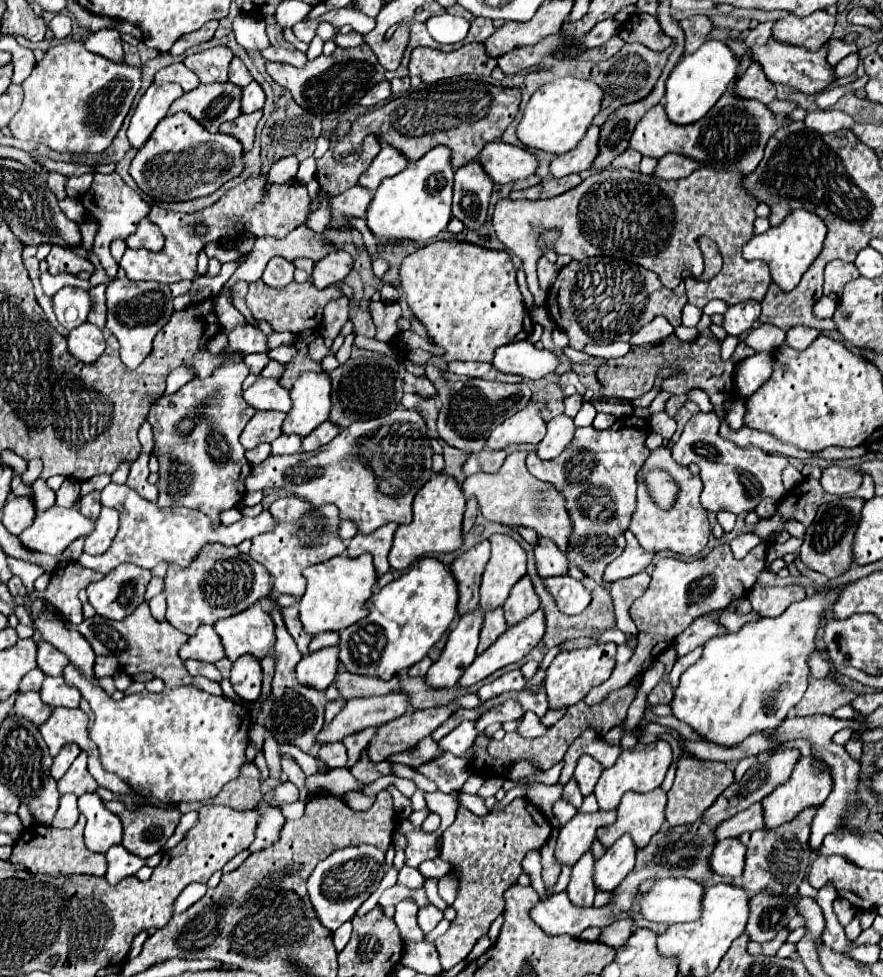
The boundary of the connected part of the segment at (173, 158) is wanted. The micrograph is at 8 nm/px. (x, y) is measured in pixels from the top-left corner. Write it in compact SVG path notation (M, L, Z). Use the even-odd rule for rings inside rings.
M180 111L164 117L144 147L138 149L130 175L136 185L154 201L190 201L218 191L226 181L244 171L244 149L240 141L226 133L210 133L192 115Z

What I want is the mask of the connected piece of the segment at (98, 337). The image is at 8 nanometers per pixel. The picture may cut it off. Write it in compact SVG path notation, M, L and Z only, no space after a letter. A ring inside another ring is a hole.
M82 323L68 333L68 351L84 363L96 361L104 351L104 335L92 323Z

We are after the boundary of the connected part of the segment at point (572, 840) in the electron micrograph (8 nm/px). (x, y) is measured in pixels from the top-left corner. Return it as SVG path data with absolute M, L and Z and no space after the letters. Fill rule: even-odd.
M616 809L596 813L576 813L558 835L556 859L562 865L574 865L590 847L596 837L596 829L616 821Z

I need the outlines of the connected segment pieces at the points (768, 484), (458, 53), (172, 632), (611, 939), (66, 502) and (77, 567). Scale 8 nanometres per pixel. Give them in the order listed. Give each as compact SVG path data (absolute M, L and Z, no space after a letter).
M700 411L692 415L678 443L672 447L672 457L684 467L688 467L690 463L696 463L700 467L700 479L704 483L700 501L708 511L728 509L740 515L752 511L766 497L778 501L786 495L786 489L782 485L782 471L788 467L788 457L778 453L766 453L762 449L740 449L730 441L720 439L718 415L714 411Z
M468 43L452 53L438 49L416 47L410 55L410 77L418 75L424 83L436 83L440 79L456 75L490 75L496 67L496 59L484 51L482 43Z
M148 603L138 605L138 609L130 617L124 617L122 621L112 621L112 619L100 617L100 615L84 619L78 625L78 631L80 631L82 637L86 637L86 641L92 645L92 649L98 655L116 655L120 659L120 667L128 675L136 675L136 673L142 673L142 671L154 673L154 671L160 669L160 679L166 683L166 687L180 687L180 685L190 685L192 683L202 691L208 691L212 695L222 695L220 683L210 681L206 677L190 677L190 673L182 665L182 659L178 657L180 645L184 645L188 641L188 635L178 631L168 621L162 621L162 623L156 621L150 615Z
M628 917L628 919L616 921L616 923L608 925L608 927L604 927L600 939L602 939L606 945L610 945L612 949L618 951L620 947L626 945L626 941L628 941L628 937L630 937L632 933L634 933L634 919Z
M67 478L56 491L56 505L61 507L72 507L80 496L80 482Z
M70 561L66 567L60 567L52 573L52 581L44 593L34 591L32 597L44 599L52 609L56 609L64 617L64 621L78 625L84 619L78 593L86 589L88 583L98 581L102 577L102 573L96 573L76 561Z

